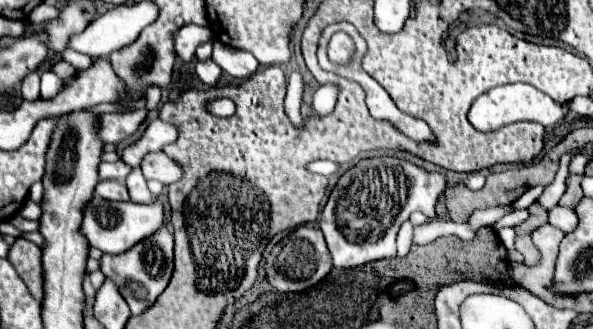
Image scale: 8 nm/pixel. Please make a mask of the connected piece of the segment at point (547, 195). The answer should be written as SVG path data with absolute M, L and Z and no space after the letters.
M575 153L563 155L563 161L561 161L561 169L559 169L559 173L557 173L553 183L547 185L545 187L545 190L541 194L539 203L545 203L545 208L547 210L557 205L560 198L565 192L565 181L567 179L567 165L569 165L569 159L571 159L573 155L575 155Z

